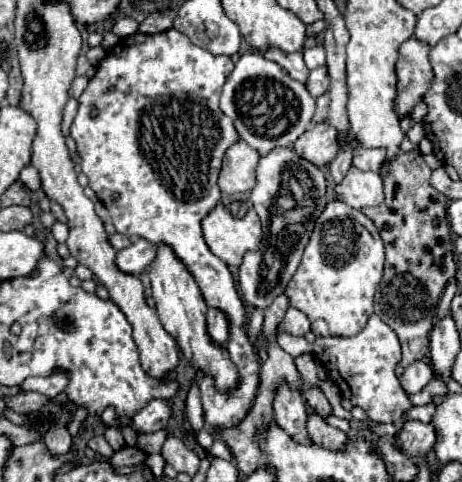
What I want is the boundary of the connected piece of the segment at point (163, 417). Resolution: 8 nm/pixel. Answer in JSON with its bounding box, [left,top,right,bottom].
[132,400,172,432]

